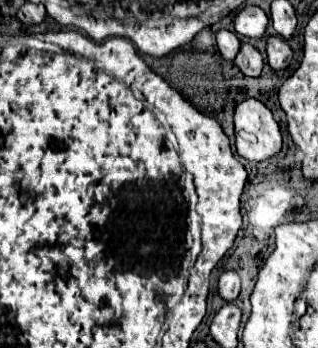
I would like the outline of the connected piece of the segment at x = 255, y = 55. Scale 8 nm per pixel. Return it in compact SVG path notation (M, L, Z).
M243 42L241 44L241 50L239 50L239 56L235 58L235 64L239 66L239 70L245 74L245 76L251 76L251 78L257 78L261 76L261 70L263 70L263 56L257 48L253 48L251 44Z

